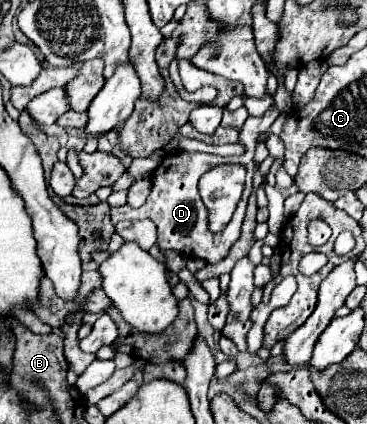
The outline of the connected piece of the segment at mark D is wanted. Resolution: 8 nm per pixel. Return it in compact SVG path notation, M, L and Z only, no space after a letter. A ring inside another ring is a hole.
M275 105L270 107L261 117L249 116L242 126L238 143L242 143L246 149L244 155L240 157L216 157L216 155L208 155L208 153L196 153L196 151L178 151L178 153L170 153L162 159L162 163L154 169L150 181L152 181L152 193L150 199L146 201L146 205L138 207L138 209L130 209L128 205L122 207L112 207L112 223L116 225L122 219L142 219L142 217L150 217L154 221L154 225L158 227L158 245L162 250L178 251L187 257L198 257L206 261L207 264L218 263L228 255L232 243L240 237L240 227L244 221L244 213L246 213L246 205L248 205L248 197L252 193L252 177L258 169L256 161L254 161L256 142L258 134L268 130L274 123L281 111ZM220 163L242 163L246 165L248 173L246 173L246 189L242 193L242 199L236 207L236 213L232 215L230 223L226 225L224 231L220 233L212 233L208 229L208 213L204 209L204 203L198 195L198 179L206 173L206 169L212 169Z

